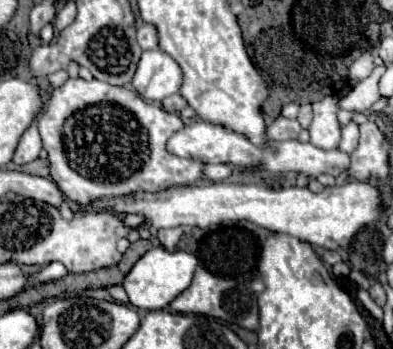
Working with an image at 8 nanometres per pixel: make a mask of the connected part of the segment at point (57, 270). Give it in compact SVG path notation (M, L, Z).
M53 261L49 265L45 265L41 271L33 273L29 279L31 283L49 283L49 281L57 281L57 279L63 279L67 275L67 269L63 263L59 261Z

